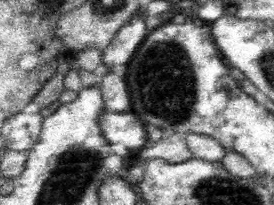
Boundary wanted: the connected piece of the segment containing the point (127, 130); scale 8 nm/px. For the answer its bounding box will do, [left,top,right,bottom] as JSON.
[98,112,148,149]

